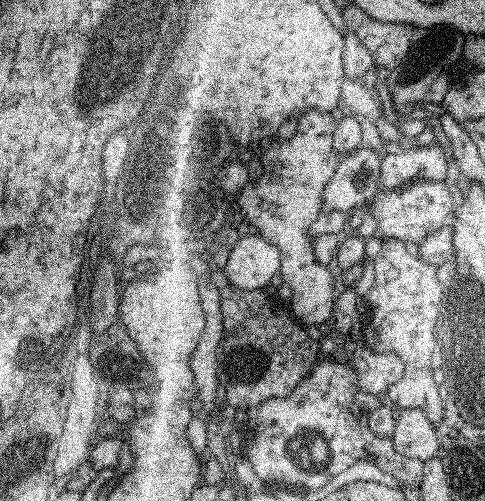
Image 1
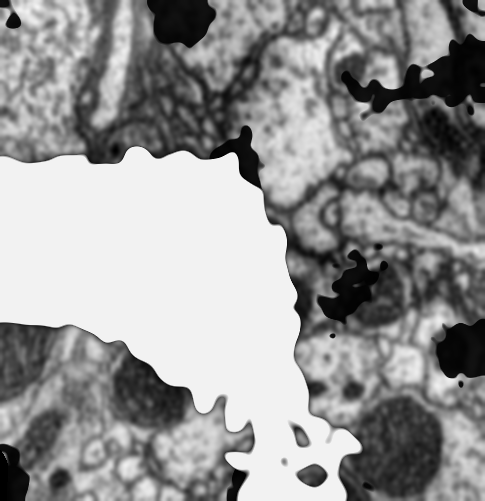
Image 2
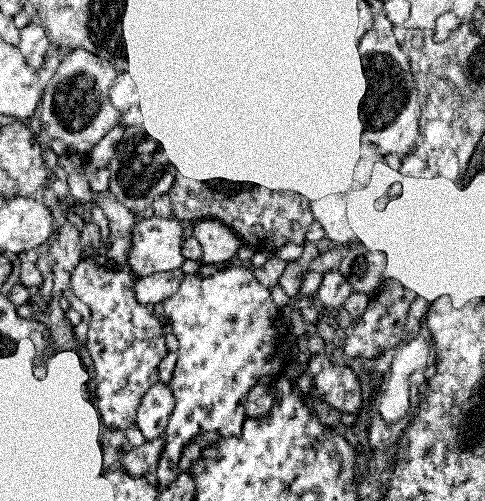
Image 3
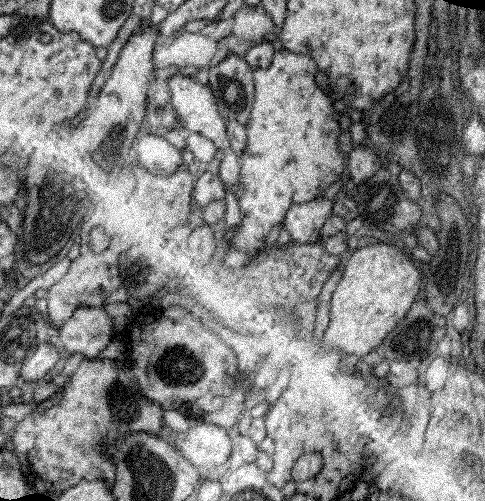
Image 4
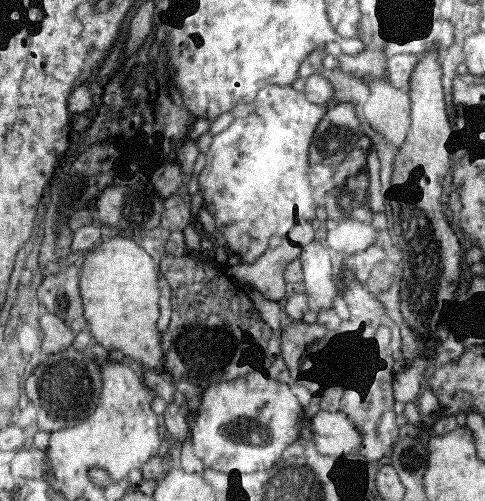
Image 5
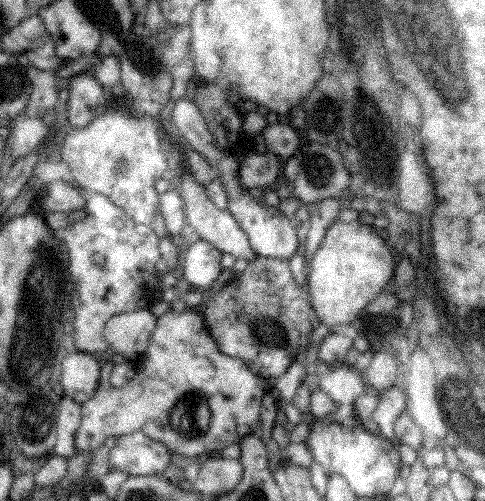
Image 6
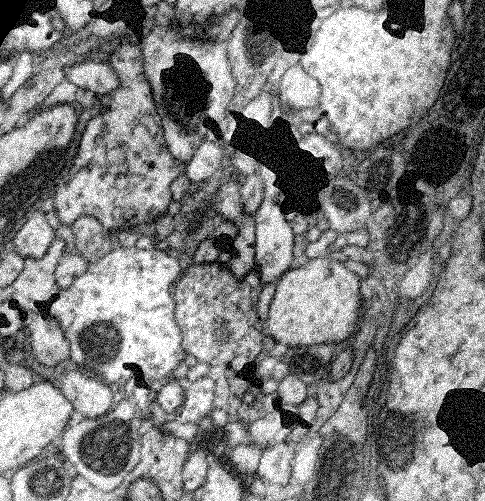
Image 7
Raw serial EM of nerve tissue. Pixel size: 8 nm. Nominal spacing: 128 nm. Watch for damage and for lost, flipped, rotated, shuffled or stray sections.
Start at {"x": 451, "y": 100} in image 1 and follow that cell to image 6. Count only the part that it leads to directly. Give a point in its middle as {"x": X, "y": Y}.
{"x": 28, "y": 38}

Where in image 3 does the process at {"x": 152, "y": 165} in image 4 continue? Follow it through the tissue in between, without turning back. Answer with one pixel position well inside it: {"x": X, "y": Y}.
{"x": 151, "y": 288}

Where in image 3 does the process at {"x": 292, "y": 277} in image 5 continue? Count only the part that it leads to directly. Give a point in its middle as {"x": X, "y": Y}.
{"x": 191, "y": 250}

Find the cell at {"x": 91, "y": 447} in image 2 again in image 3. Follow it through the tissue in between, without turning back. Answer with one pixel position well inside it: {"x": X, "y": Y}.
{"x": 446, "y": 22}

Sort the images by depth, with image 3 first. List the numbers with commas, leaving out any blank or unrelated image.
3, 2, 5, 4, 1, 6, 7

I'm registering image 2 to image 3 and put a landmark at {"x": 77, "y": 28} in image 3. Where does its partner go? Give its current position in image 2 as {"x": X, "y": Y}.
{"x": 451, "y": 433}

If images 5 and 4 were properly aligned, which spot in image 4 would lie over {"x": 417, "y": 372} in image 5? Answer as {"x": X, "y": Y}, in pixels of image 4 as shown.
{"x": 45, "y": 254}

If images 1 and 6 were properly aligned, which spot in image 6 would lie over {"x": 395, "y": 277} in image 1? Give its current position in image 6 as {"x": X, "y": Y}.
{"x": 121, "y": 234}

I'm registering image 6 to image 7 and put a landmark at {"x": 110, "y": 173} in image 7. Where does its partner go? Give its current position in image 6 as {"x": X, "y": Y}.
{"x": 100, "y": 269}

